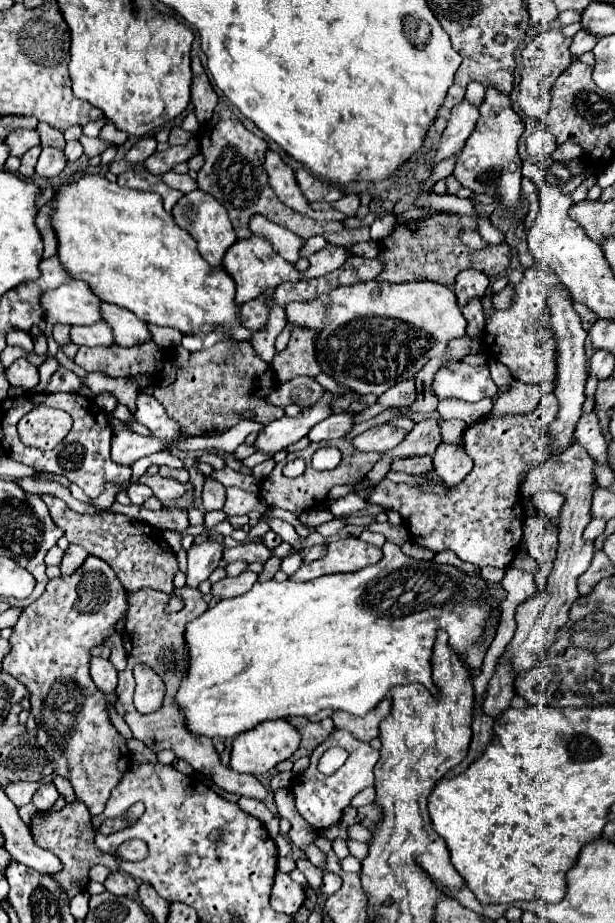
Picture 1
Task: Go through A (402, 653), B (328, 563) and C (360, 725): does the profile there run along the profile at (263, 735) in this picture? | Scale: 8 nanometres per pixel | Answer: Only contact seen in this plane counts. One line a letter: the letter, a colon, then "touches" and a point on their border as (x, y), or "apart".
A: touches (259, 724)
B: apart
C: apart

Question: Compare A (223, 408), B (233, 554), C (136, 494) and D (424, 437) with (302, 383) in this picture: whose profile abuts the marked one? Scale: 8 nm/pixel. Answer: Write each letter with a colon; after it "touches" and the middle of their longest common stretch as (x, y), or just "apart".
A: touches (272, 403)
B: apart
C: apart
D: apart

